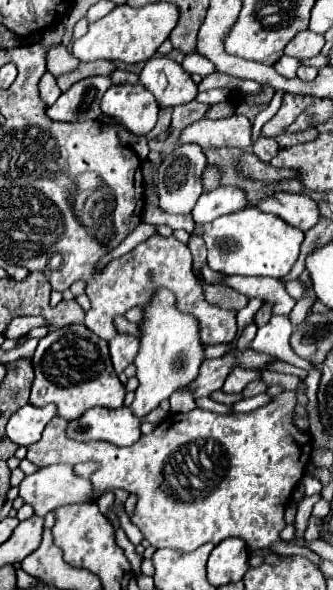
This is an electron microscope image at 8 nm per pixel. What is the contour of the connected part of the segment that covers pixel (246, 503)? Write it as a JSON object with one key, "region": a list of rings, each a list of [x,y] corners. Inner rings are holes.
{"region":[[[284,390],[282,394],[272,396],[266,406],[260,406],[252,412],[216,414],[194,408],[186,414],[168,414],[166,420],[160,422],[154,432],[142,436],[128,448],[114,446],[108,442],[70,440],[64,434],[68,420],[54,416],[48,422],[44,436],[32,446],[28,446],[26,458],[38,466],[98,460],[102,468],[92,476],[96,494],[104,494],[104,490],[108,488],[124,488],[128,492],[138,494],[138,504],[132,522],[142,530],[144,538],[154,548],[174,548],[190,554],[206,542],[220,544],[222,540],[232,536],[242,538],[250,548],[268,548],[276,542],[282,542],[280,532],[286,526],[286,504],[292,498],[294,486],[302,480],[312,452],[310,434],[294,424],[294,408],[296,392]]]}

